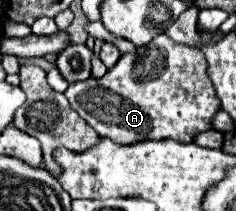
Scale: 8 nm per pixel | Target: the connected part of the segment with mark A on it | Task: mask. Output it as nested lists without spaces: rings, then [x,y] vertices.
[[[158,34],[148,46],[138,48],[136,54],[124,54],[102,78],[70,84],[66,98],[100,136],[118,144],[162,138],[192,142],[198,132],[210,128],[214,114],[220,110],[210,78],[206,76],[202,52],[174,44],[164,34]]]

